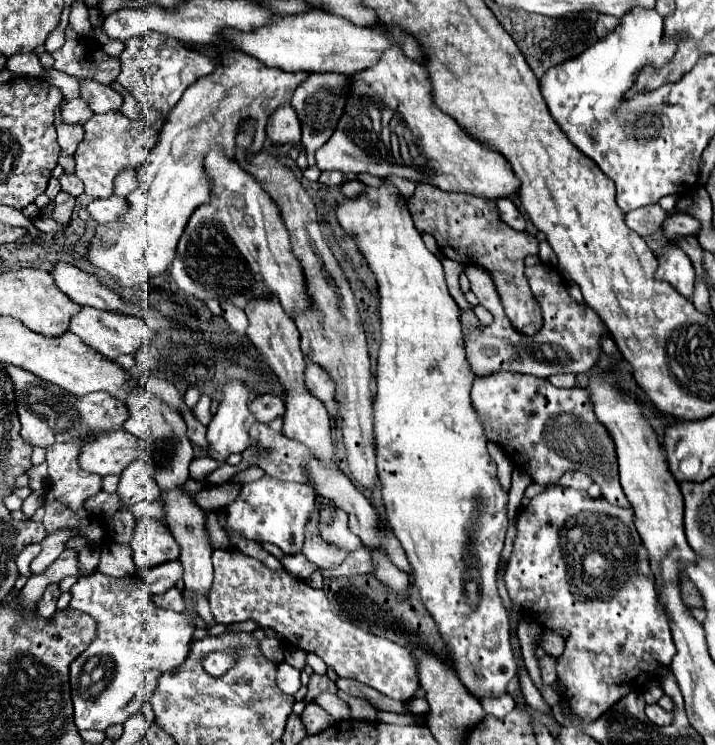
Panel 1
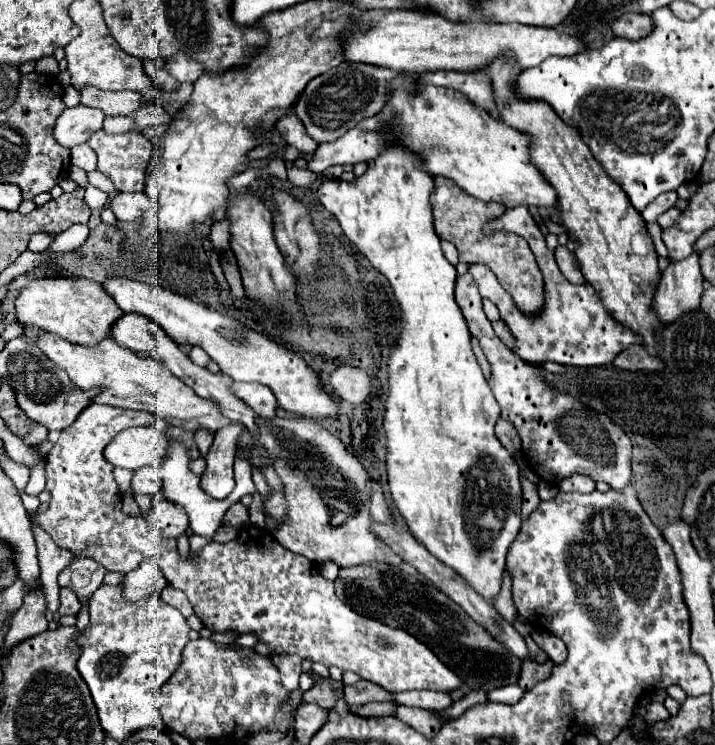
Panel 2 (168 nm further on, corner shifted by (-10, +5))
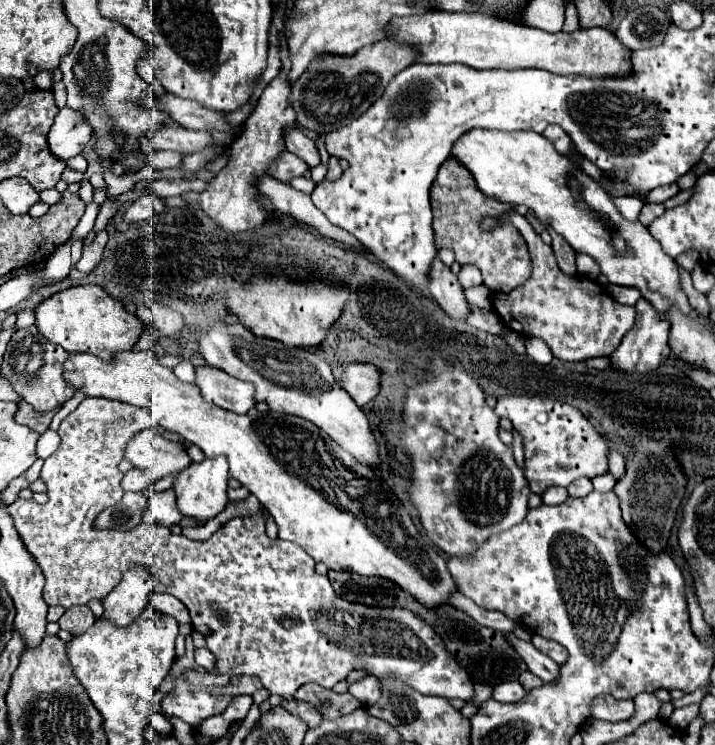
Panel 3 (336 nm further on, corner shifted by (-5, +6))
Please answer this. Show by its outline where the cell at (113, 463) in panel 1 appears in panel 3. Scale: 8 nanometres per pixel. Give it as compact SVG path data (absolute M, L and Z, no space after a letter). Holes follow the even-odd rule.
M154 429L140 431L128 443L124 459L132 461L134 467L152 471L156 479L176 475L192 463L184 443L168 441Z

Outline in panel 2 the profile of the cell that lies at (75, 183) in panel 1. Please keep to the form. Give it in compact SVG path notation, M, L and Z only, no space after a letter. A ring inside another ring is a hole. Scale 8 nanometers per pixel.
M85 186L85 202L87 202L89 208L101 210L101 208L105 208L105 204L107 204L107 194L101 192L101 190L95 188L95 186Z

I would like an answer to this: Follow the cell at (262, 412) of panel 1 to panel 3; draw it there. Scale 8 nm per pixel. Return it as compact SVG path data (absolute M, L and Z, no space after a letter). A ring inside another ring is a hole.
M208 365L196 367L196 385L200 387L208 403L214 403L216 407L222 409L234 413L246 413L256 405L254 387L250 383L234 379L232 375L226 375L226 371L222 369Z

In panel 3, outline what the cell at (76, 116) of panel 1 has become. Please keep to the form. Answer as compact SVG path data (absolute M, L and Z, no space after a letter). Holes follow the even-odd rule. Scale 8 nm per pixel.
M64 107L56 115L54 125L48 133L48 147L56 159L68 161L84 151L90 137L92 137L92 129L82 119L82 115Z

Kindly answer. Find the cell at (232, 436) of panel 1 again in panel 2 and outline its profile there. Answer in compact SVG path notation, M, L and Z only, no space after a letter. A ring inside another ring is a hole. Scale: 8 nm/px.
M231 422L215 432L215 442L205 456L207 470L201 476L203 490L213 498L221 500L235 488L233 460L237 454L237 442L241 432L245 432L245 426L241 422Z

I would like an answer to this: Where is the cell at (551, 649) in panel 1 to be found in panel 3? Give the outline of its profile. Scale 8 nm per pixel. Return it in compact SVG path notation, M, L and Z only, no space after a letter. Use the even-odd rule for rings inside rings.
M534 635L532 637L532 645L538 647L538 651L542 651L544 655L548 655L550 659L554 659L558 665L562 665L568 659L568 651L562 645L558 645L556 641L546 641L544 637Z

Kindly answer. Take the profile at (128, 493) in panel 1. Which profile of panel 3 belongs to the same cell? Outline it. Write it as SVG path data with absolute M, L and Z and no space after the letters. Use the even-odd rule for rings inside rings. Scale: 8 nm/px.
M134 467L124 475L122 489L124 491L146 491L150 487L150 483L152 483L152 479L148 477L148 473Z

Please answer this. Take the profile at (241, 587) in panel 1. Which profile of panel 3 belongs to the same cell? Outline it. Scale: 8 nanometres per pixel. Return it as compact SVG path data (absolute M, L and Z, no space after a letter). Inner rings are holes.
M86 397L76 411L60 423L60 447L44 463L42 479L48 485L48 503L38 505L32 498L18 498L8 505L8 513L14 519L24 547L46 577L44 601L48 605L70 609L86 605L90 599L104 599L122 581L122 575L128 569L144 565L150 569L156 593L170 593L188 607L192 627L204 635L206 649L214 655L214 669L220 675L254 675L262 679L262 685L272 695L284 697L294 695L296 689L306 683L318 683L330 689L338 681L346 679L350 671L362 669L376 677L394 673L424 695L464 701L474 697L470 675L458 667L458 661L450 655L450 651L446 651L446 645L438 639L432 627L426 627L418 615L406 609L362 607L360 603L346 603L342 597L334 595L328 577L314 571L316 563L302 547L290 541L270 539L266 535L264 507L260 507L256 515L230 519L208 541L192 541L184 535L150 535L146 523L130 531L94 529L96 515L108 505L118 503L124 495L120 487L122 473L118 463L124 459L128 441L142 429L150 427L154 427L154 419L142 407L104 397Z

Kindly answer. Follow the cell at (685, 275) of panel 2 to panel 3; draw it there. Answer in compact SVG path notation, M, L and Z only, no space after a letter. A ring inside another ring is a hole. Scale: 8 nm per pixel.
M644 299L636 303L636 323L624 335L620 347L608 357L610 359L610 369L612 371L630 371L630 373L650 373L656 371L670 355L668 347L668 333L670 333L670 323L662 319L658 311L652 309L652 305Z

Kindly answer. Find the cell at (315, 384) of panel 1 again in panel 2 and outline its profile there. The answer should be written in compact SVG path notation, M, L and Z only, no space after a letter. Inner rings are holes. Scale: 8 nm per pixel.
M341 366L331 372L329 382L335 394L351 404L361 404L369 394L369 376L365 370L359 368Z

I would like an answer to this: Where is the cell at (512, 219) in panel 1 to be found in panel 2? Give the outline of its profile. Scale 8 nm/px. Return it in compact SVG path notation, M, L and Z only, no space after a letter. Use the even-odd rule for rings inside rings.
M515 206L507 210L501 218L488 222L483 227L484 234L504 231L519 234L528 242L535 254L539 268L545 278L545 304L551 306L551 320L527 320L525 314L521 314L511 300L511 296L501 288L497 282L497 276L483 264L469 266L469 272L473 274L479 292L483 298L489 298L501 312L507 328L511 330L515 338L513 352L521 356L521 360L541 366L545 362L557 362L563 366L603 366L607 362L613 362L613 358L625 350L631 344L641 344L641 338L631 332L627 326L615 322L607 310L603 308L597 292L591 284L571 284L559 270L553 252L545 244L545 236L542 234L537 222L533 220L527 206Z

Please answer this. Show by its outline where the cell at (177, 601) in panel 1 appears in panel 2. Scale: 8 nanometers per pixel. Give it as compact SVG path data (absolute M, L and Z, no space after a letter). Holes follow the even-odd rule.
M167 586L163 592L161 592L161 598L167 602L167 604L171 604L171 606L175 606L185 618L189 618L191 614L193 614L193 608L191 608L191 602L187 600L187 596L181 592L181 590L175 590L175 588L171 588L171 586Z

